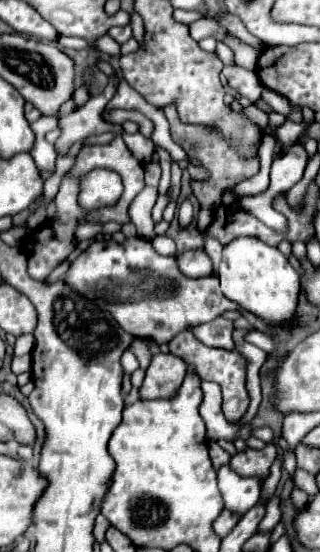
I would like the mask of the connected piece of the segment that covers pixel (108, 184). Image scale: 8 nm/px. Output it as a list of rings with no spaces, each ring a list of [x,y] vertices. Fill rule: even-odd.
[[[98,169],[90,171],[90,175],[82,177],[82,191],[80,191],[80,203],[86,209],[100,209],[100,207],[112,207],[118,203],[122,195],[122,179],[114,171]]]

